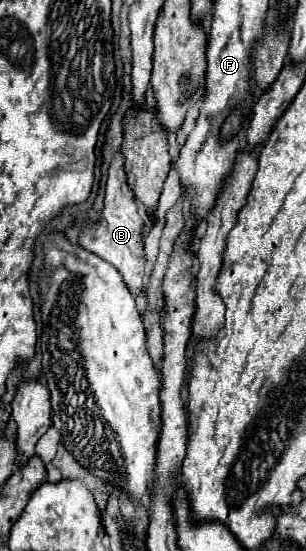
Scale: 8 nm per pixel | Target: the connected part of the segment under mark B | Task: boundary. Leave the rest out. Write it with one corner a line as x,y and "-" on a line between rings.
115,153
113,161
109,165
109,175
107,175
107,189
105,189
105,205
101,209
101,217
93,225
85,225
79,229
79,243
99,255
101,259
109,261
123,277
125,285
135,291
143,283
143,269
145,269
145,251
143,251
143,233
149,223
141,219
137,213
135,197
127,185
127,177
123,171
123,155

